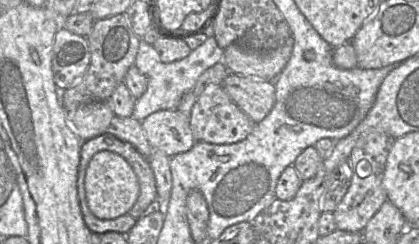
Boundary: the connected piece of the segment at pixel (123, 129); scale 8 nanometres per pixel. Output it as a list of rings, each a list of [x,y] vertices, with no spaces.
[[[114,116],[105,133],[130,143],[147,159],[154,151],[146,139],[141,122],[132,117]]]

